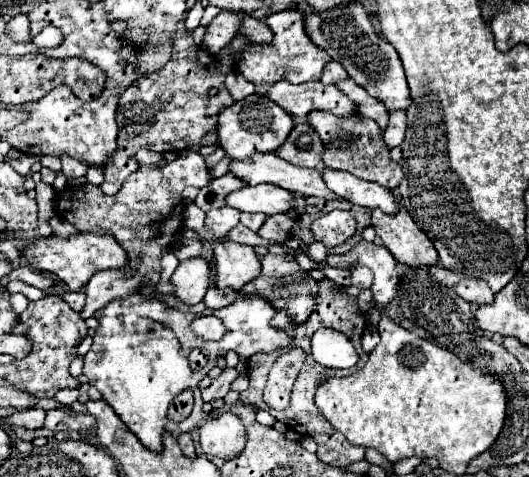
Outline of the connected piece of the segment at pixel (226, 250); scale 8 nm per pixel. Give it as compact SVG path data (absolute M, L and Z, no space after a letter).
M224 239L214 245L212 255L214 255L218 287L232 287L240 291L244 283L260 275L260 259L254 253L254 249L248 245L240 245Z

